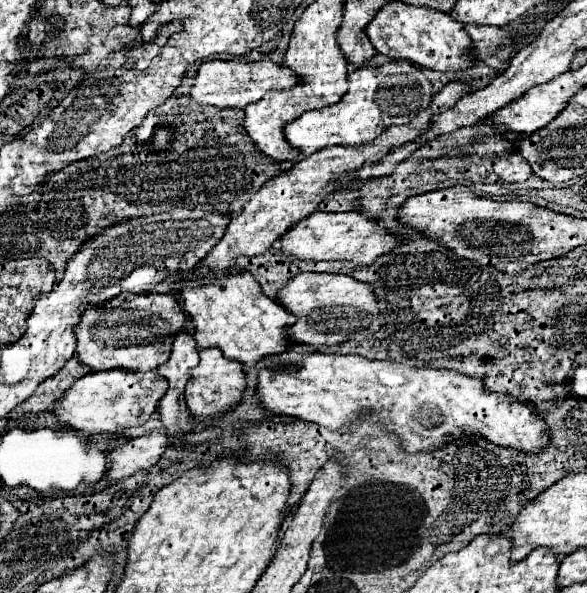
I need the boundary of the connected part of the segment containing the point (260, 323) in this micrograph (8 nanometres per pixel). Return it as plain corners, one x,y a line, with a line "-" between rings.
233,270
223,272
221,278
219,278
219,284
217,282
205,282
201,278
181,280
179,298
183,300
185,314
195,324
195,340
197,340
199,348
215,346
227,358
239,360
245,366
253,366
263,356
267,356
267,354
279,354
279,352
283,352
289,346
289,340
287,340
283,328
289,326
291,322
295,322
295,316
287,314
287,310
283,310
283,306
279,306
279,302
267,298
261,292
261,286
257,284
257,280
247,270
243,270
243,272
233,272

